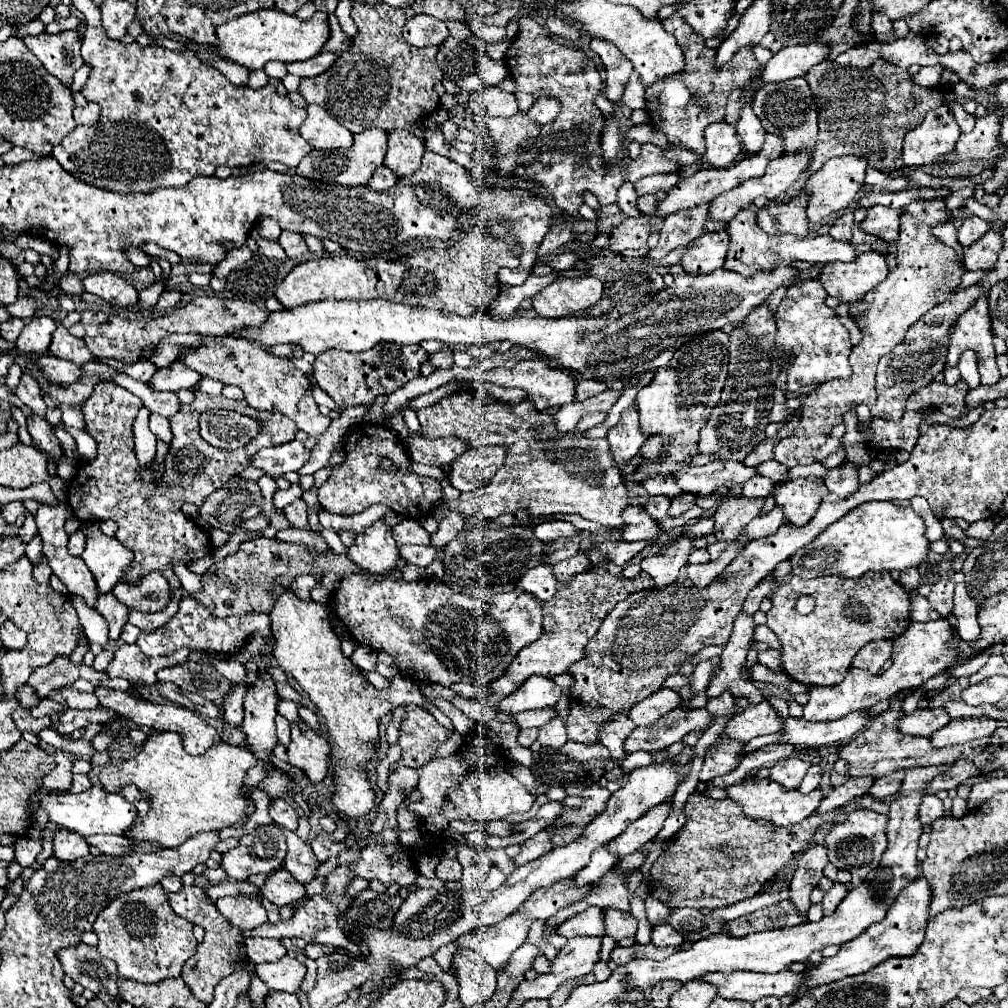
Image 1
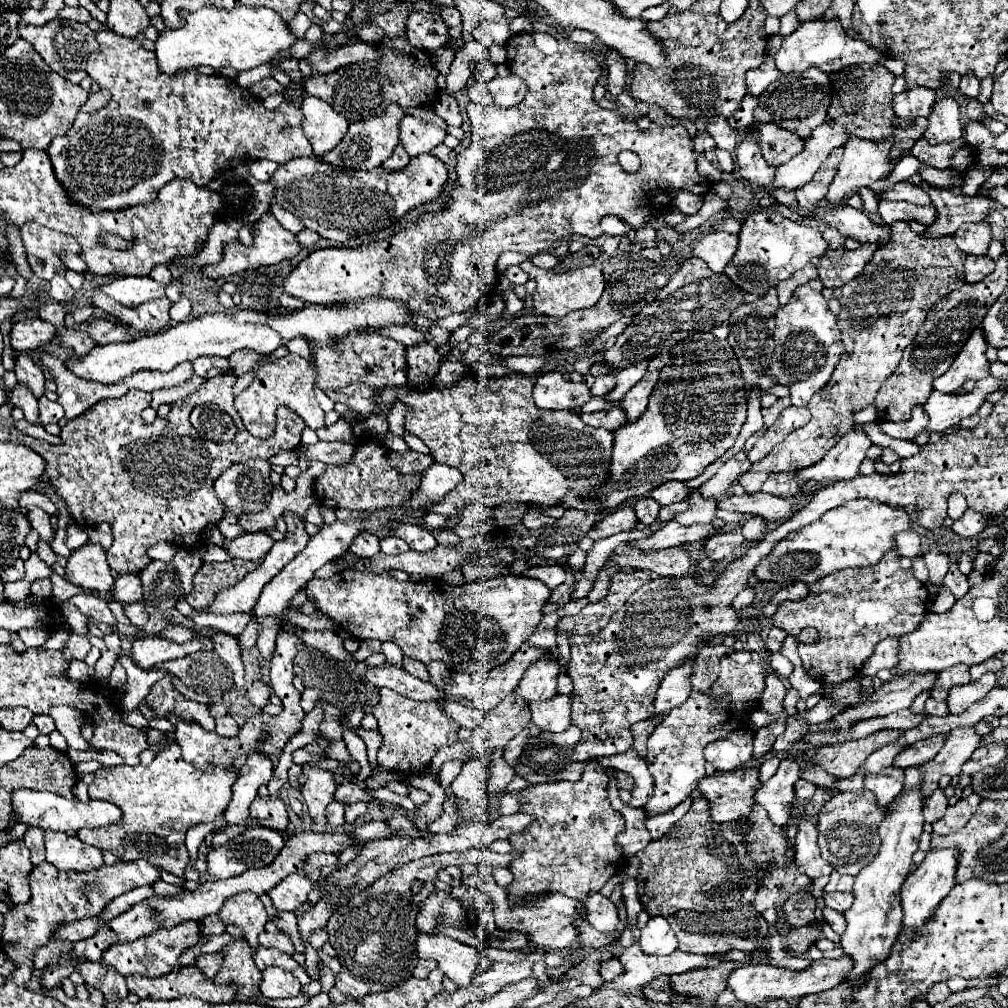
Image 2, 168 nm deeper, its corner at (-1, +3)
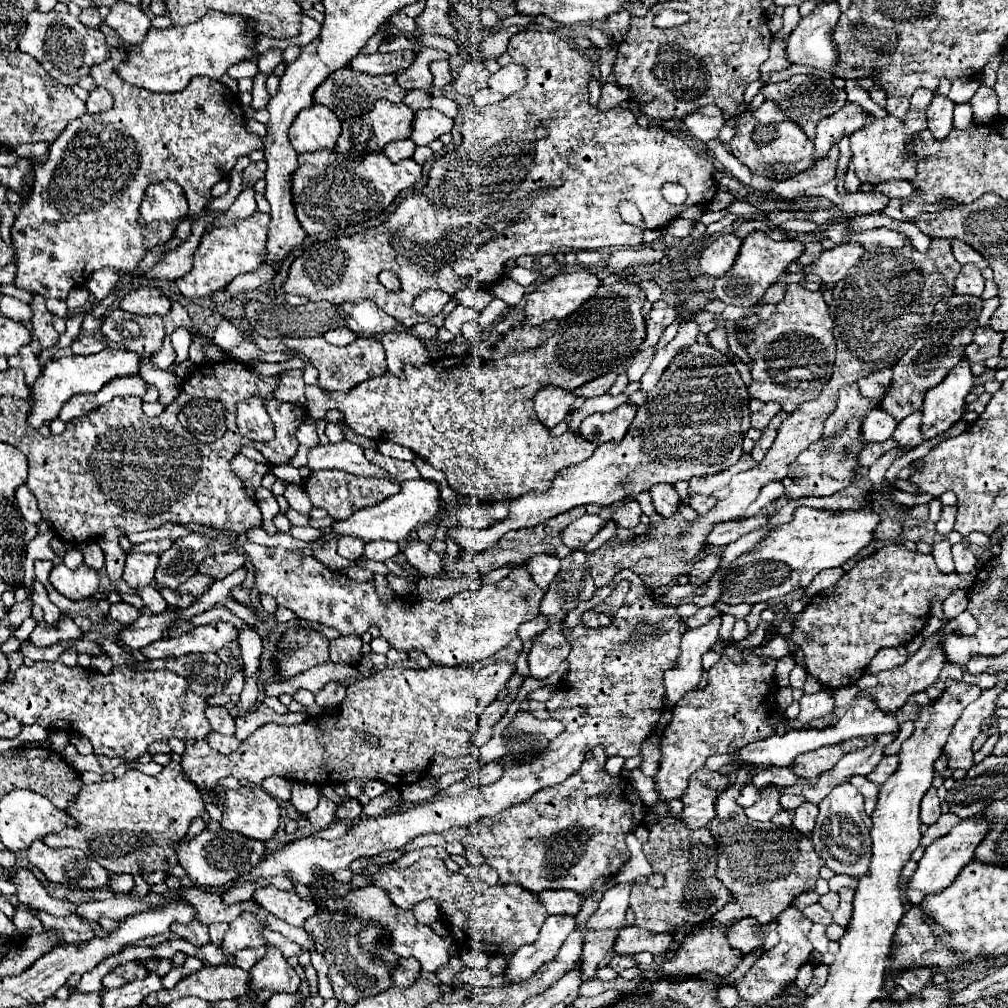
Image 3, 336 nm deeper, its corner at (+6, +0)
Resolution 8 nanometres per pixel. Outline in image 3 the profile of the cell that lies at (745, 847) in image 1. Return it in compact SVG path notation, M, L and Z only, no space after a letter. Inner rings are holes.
M660 818L650 828L650 838L644 844L644 854L652 864L654 872L666 876L662 888L652 888L640 878L630 894L630 906L634 908L634 926L650 932L672 932L678 926L696 926L714 916L724 904L728 904L730 892L716 878L718 848L708 828L686 830L676 818Z

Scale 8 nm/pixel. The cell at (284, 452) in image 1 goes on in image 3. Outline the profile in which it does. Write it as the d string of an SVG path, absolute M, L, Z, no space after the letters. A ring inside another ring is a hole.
M338 442L328 446L316 446L308 454L308 468L310 470L344 470L356 476L376 476L376 478L390 478L394 480L384 468L368 462L360 446L352 442Z

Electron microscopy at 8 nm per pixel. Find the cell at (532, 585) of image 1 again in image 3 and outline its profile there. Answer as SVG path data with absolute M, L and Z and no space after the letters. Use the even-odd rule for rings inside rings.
M534 554L532 558L526 560L524 564L528 568L528 572L532 574L534 582L542 588L548 590L550 582L554 580L554 576L560 570L560 558L556 558L554 554Z

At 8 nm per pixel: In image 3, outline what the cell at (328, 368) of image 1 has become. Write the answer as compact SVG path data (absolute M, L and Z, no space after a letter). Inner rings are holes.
M230 318L230 322L240 330L240 334L248 340L252 340L262 352L284 352L284 350L296 350L306 354L312 360L312 366L316 370L320 370L320 386L324 390L330 392L346 392L352 390L354 386L358 386L360 382L364 382L370 376L378 376L386 372L386 356L382 350L382 342L376 338L356 338L352 344L348 346L332 346L328 344L322 336L316 338L290 338L290 336L280 336L280 338L264 338L260 336L254 326L250 326L250 322L246 320L238 320L238 318Z

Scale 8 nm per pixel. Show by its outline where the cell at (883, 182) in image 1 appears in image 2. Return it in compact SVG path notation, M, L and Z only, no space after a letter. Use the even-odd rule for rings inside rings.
M921 181L919 187L931 195L931 201L937 209L937 221L923 233L925 237L951 235L965 221L983 221L989 215L989 211L993 209L993 205L997 203L995 199L981 197L981 195L957 197L951 191L931 187L925 181Z

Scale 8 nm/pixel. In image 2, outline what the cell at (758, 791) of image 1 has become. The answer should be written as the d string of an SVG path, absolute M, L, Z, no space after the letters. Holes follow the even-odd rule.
M755 767L737 771L717 771L701 779L699 791L711 801L711 819L717 823L737 821L753 811L753 795L761 787L759 771Z

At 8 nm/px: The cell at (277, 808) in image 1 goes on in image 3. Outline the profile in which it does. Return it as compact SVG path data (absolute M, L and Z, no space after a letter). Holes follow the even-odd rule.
M260 786L224 790L222 828L266 842L280 826L278 802Z

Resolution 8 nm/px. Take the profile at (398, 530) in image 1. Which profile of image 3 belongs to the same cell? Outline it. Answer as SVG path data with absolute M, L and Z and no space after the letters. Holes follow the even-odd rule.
M414 540L404 548L404 554L408 556L408 564L412 564L420 572L420 576L432 578L432 576L444 574L444 566L442 566L440 556L436 556L428 544Z

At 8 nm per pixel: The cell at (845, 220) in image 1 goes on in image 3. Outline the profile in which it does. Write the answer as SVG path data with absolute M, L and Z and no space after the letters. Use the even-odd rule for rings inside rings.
M808 242L808 244L804 244L804 252L796 262L802 264L802 266L812 264L820 256L820 252L822 252L822 244L820 242Z

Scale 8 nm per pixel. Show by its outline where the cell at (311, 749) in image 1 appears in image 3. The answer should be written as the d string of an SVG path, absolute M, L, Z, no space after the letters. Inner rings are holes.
M320 796L318 806L306 816L316 828L328 828L336 820L336 804L332 800L328 800L326 796Z

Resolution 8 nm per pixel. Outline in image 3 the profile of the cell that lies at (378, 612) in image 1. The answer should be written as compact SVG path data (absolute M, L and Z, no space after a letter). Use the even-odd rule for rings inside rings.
M244 544L242 546L246 558L254 564L254 588L260 596L272 596L276 602L288 610L292 610L298 618L324 624L328 628L338 630L340 634L354 634L362 636L372 624L380 628L380 636L384 636L392 648L398 648L402 652L410 652L412 648L422 650L432 662L444 664L444 666L458 666L464 662L476 662L484 660L504 646L512 638L516 638L516 630L522 622L534 620L538 616L538 606L544 596L544 590L530 578L530 572L524 566L514 568L504 580L496 584L484 584L480 590L466 590L458 596L446 600L446 602L432 602L432 600L420 600L416 596L410 598L396 598L388 606L384 606L374 590L372 580L370 582L354 582L348 576L344 576L338 570L326 568L322 562L318 562L314 556L306 556L302 550L282 550L282 548L266 548L258 544Z

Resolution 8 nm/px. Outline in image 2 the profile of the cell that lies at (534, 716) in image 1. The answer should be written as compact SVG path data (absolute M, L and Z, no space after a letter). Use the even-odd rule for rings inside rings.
M381 665L377 669L369 669L365 673L365 679L369 679L369 683L375 687L389 687L415 701L435 701L435 699L445 697L445 693L441 689L437 689L431 683L419 681L417 677L409 675L403 667Z

